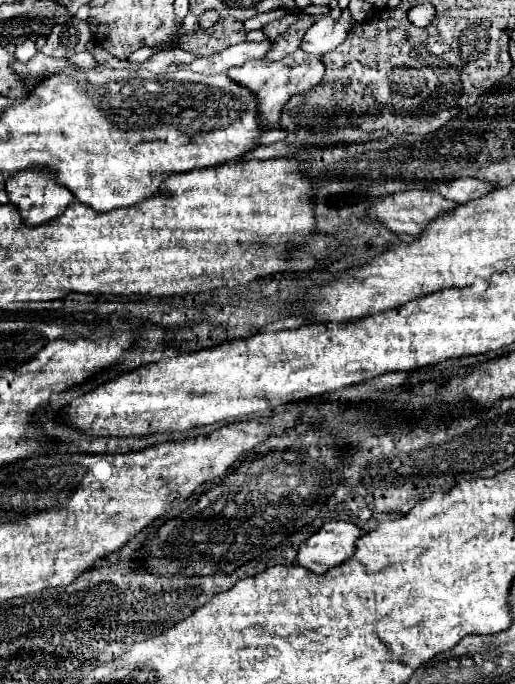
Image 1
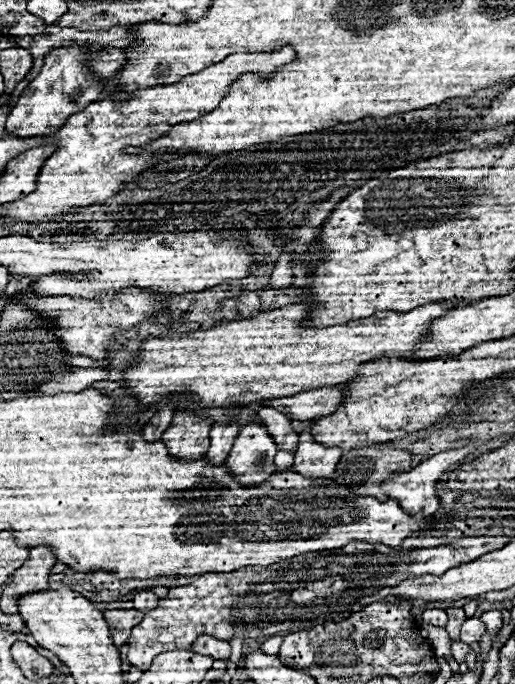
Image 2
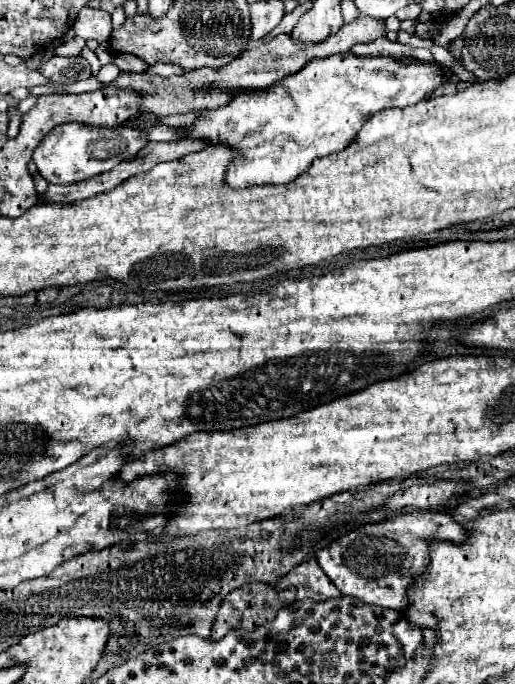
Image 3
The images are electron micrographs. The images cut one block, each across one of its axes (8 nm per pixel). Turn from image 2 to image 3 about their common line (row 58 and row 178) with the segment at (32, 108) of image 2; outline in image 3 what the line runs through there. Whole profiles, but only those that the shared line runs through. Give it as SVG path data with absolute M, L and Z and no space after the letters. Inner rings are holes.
M60 124L54 128L34 150L34 162L38 172L50 184L72 184L98 176L112 166L136 156L148 144L146 136L132 128L94 128L90 124Z

